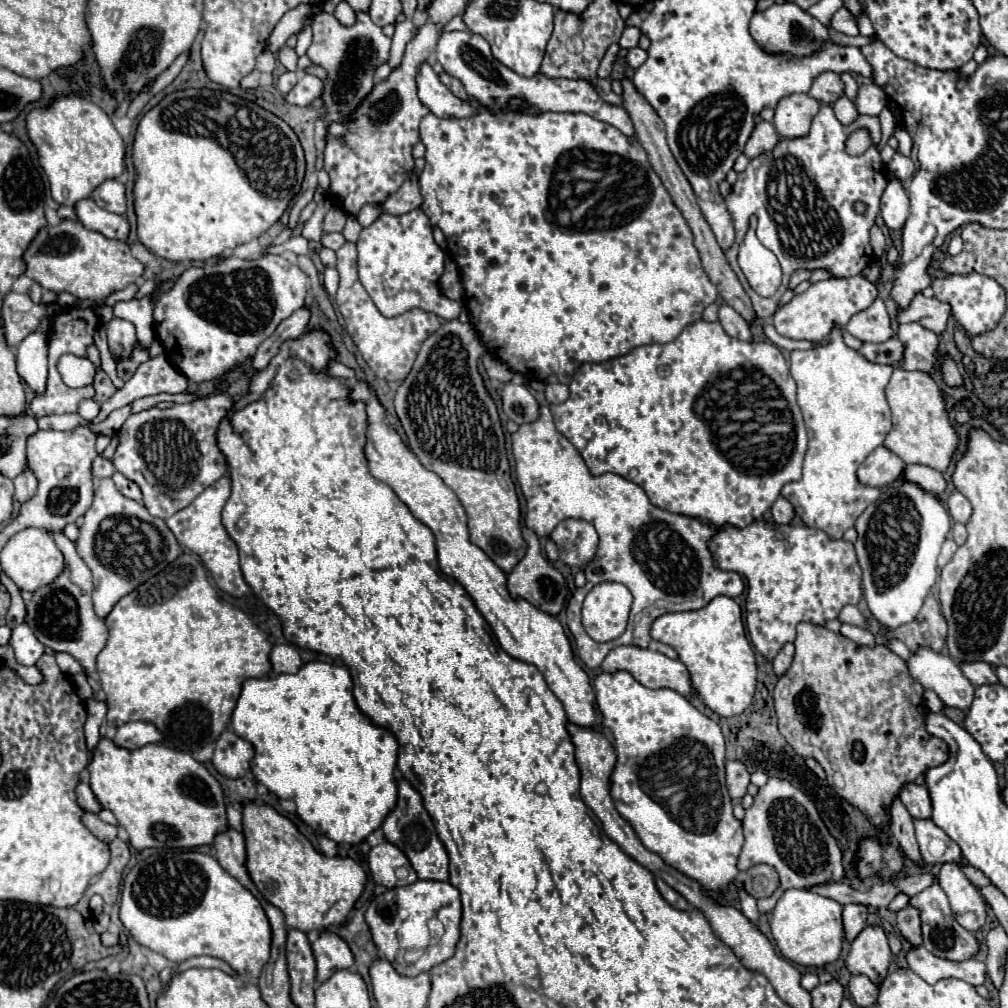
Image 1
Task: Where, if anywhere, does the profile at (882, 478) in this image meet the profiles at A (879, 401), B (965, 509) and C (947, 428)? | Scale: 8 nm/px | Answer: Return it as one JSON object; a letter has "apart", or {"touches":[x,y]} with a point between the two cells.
{"A":{"touches":[858,468]},"B":"apart","C":{"touches":[895,454]}}

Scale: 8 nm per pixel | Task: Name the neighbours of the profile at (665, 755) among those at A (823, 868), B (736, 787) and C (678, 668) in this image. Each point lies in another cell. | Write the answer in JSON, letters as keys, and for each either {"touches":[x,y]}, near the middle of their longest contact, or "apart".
{"A":{"touches":[741,847]},"B":{"touches":[726,784]},"C":{"touches":[643,684]}}

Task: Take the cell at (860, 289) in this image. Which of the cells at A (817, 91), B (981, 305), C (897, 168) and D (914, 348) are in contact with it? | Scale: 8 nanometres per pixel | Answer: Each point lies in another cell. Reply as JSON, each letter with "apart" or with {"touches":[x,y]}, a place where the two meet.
{"A":"apart","B":"apart","C":"apart","D":"apart"}

